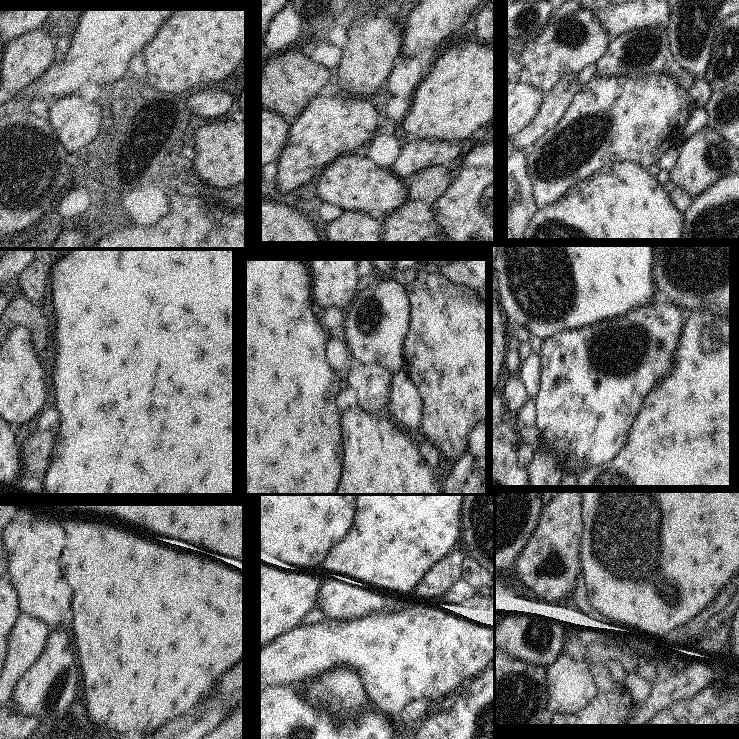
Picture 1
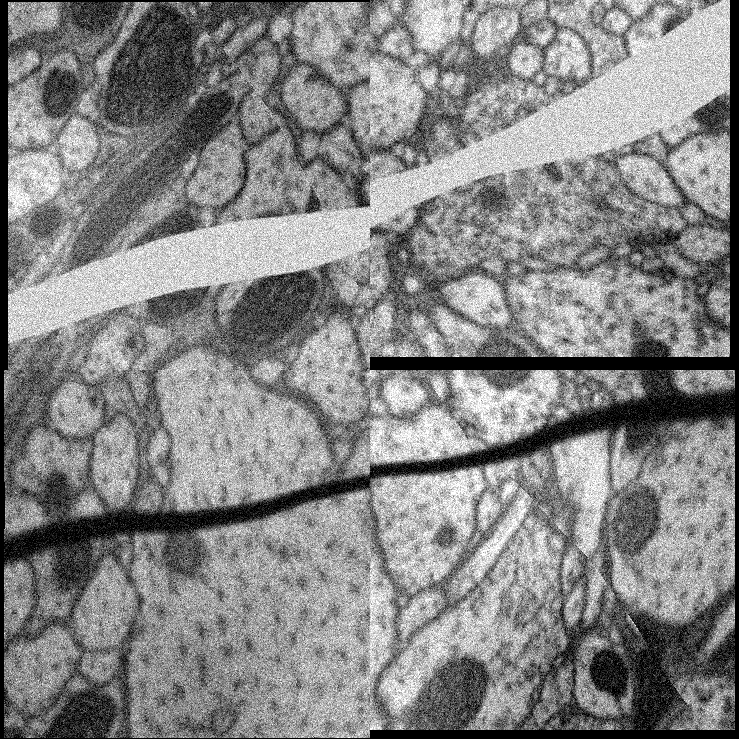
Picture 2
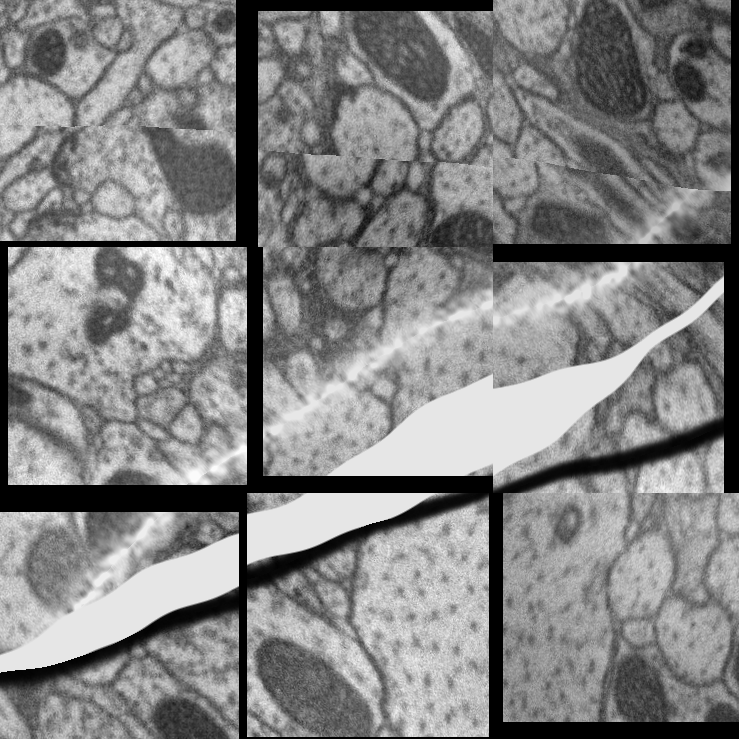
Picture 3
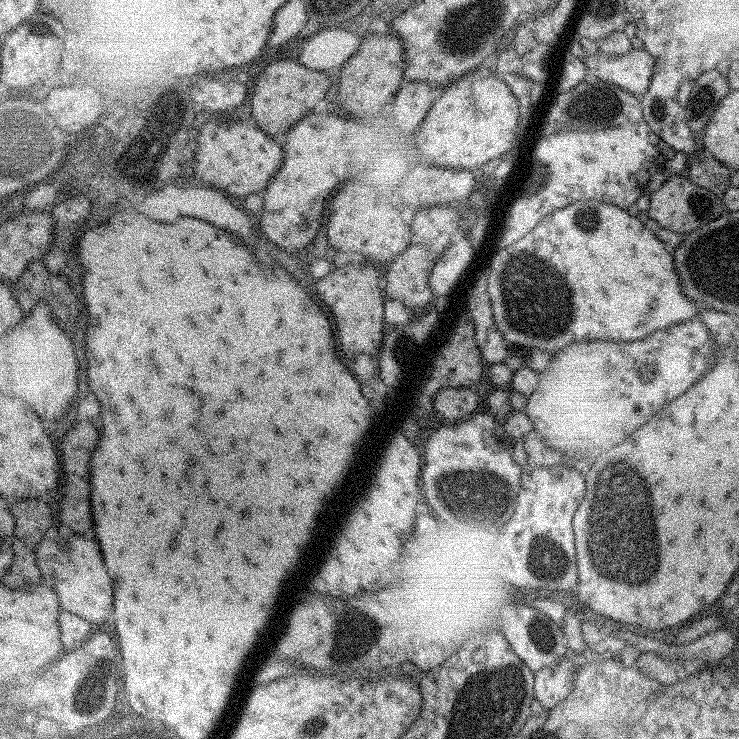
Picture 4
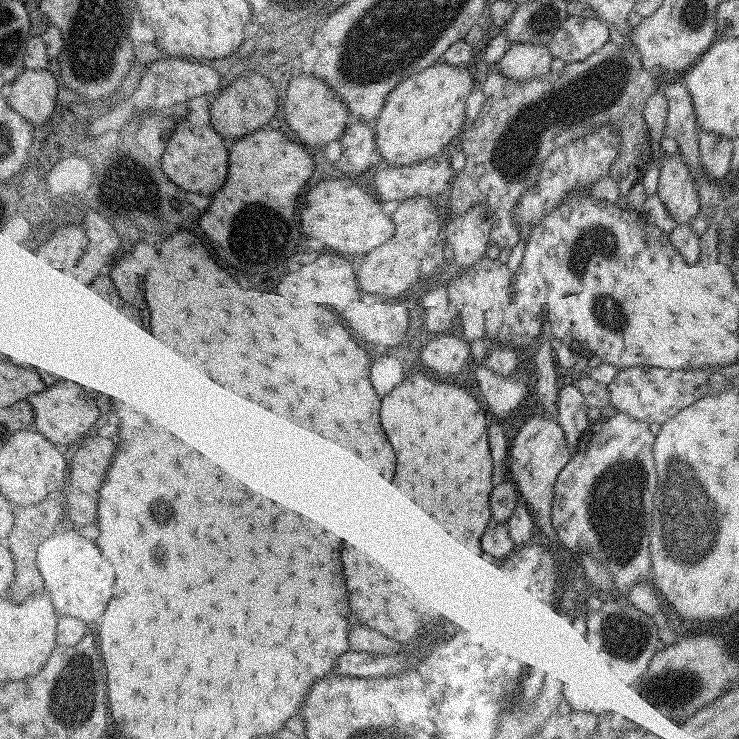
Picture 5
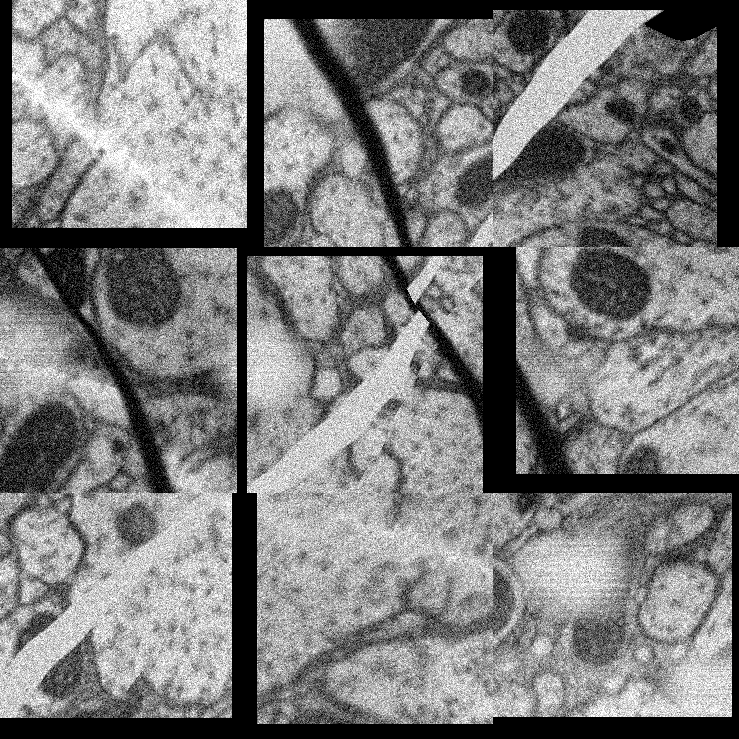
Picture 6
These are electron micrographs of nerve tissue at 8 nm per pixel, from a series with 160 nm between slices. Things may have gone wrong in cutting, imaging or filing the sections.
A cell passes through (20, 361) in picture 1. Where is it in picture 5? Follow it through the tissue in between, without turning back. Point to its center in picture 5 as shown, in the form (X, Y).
(66, 411)

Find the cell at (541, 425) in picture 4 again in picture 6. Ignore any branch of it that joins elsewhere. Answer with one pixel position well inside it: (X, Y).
(646, 380)

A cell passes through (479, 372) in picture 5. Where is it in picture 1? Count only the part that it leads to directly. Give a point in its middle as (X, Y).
(407, 403)

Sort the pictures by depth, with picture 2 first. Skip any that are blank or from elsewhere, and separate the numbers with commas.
2, 3, 5, 6, 4, 1

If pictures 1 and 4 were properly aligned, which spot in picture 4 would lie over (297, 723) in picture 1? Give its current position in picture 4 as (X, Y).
(276, 721)

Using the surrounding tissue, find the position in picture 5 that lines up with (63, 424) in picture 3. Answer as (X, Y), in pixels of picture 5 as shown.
(688, 411)

